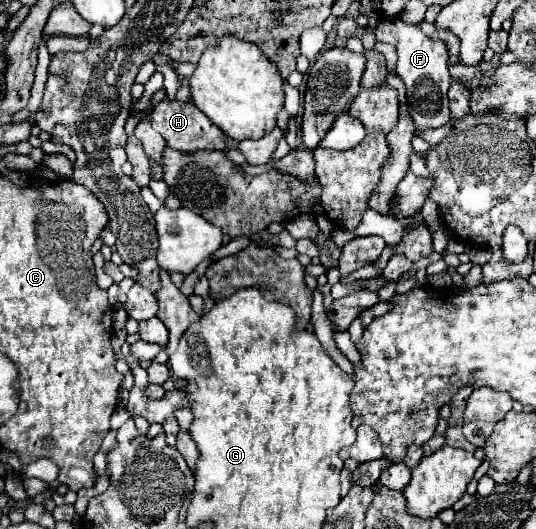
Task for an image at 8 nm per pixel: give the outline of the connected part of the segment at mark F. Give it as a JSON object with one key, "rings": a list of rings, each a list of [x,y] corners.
{"rings":[[[400,18],[380,20],[376,28],[376,40],[396,46],[396,52],[398,52],[396,74],[404,80],[408,88],[408,108],[416,126],[416,134],[450,122],[450,110],[448,110],[450,72],[448,72],[446,44],[430,40],[418,26],[406,24]]]}

